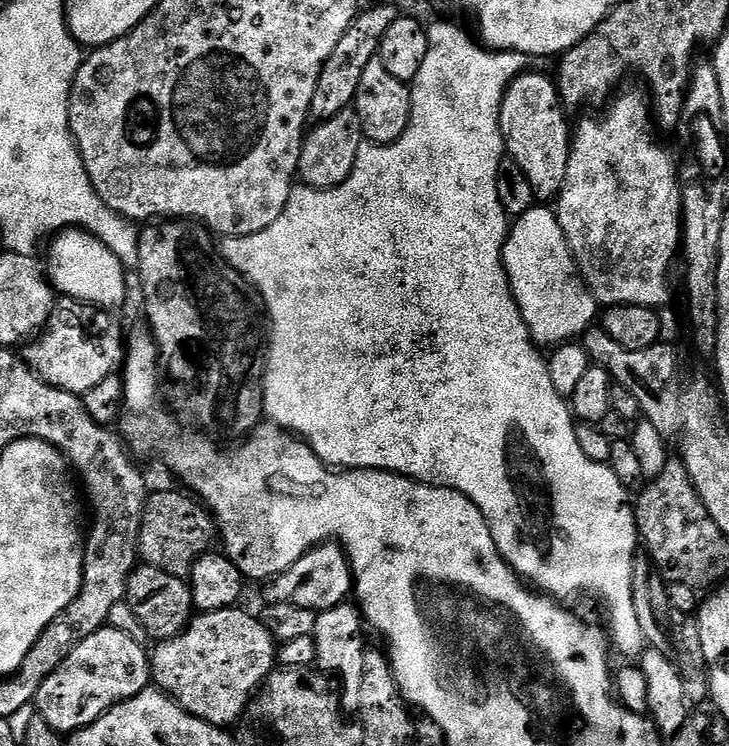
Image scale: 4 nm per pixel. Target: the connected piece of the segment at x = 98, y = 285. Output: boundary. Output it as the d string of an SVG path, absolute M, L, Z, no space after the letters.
M65 230L54 237L56 248L48 252L46 271L48 279L57 289L64 288L63 295L70 300L79 300L81 304L99 306L104 310L115 309L115 304L124 300L128 284L124 281L126 269L120 259L114 256L101 240L96 240L89 232Z

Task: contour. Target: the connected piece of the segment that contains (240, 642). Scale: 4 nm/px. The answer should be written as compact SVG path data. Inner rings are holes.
M233 606L193 615L187 628L174 638L159 641L150 652L151 683L171 700L186 709L191 716L217 726L232 726L243 717L258 689L272 675L278 664L278 644L255 615Z

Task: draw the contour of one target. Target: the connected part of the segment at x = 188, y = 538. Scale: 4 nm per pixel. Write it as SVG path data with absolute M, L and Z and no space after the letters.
M153 491L149 495L140 523L138 556L143 563L166 570L166 574L188 578L194 562L198 562L198 558L213 547L212 539L217 539L218 529L212 513L203 503L195 495L184 492Z

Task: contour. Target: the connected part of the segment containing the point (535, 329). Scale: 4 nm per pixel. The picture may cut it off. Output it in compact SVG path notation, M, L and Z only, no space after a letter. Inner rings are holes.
M534 206L515 217L504 240L504 269L522 318L532 330L533 344L559 346L572 342L597 323L596 299L576 269L566 234L562 234L562 226L551 207Z

